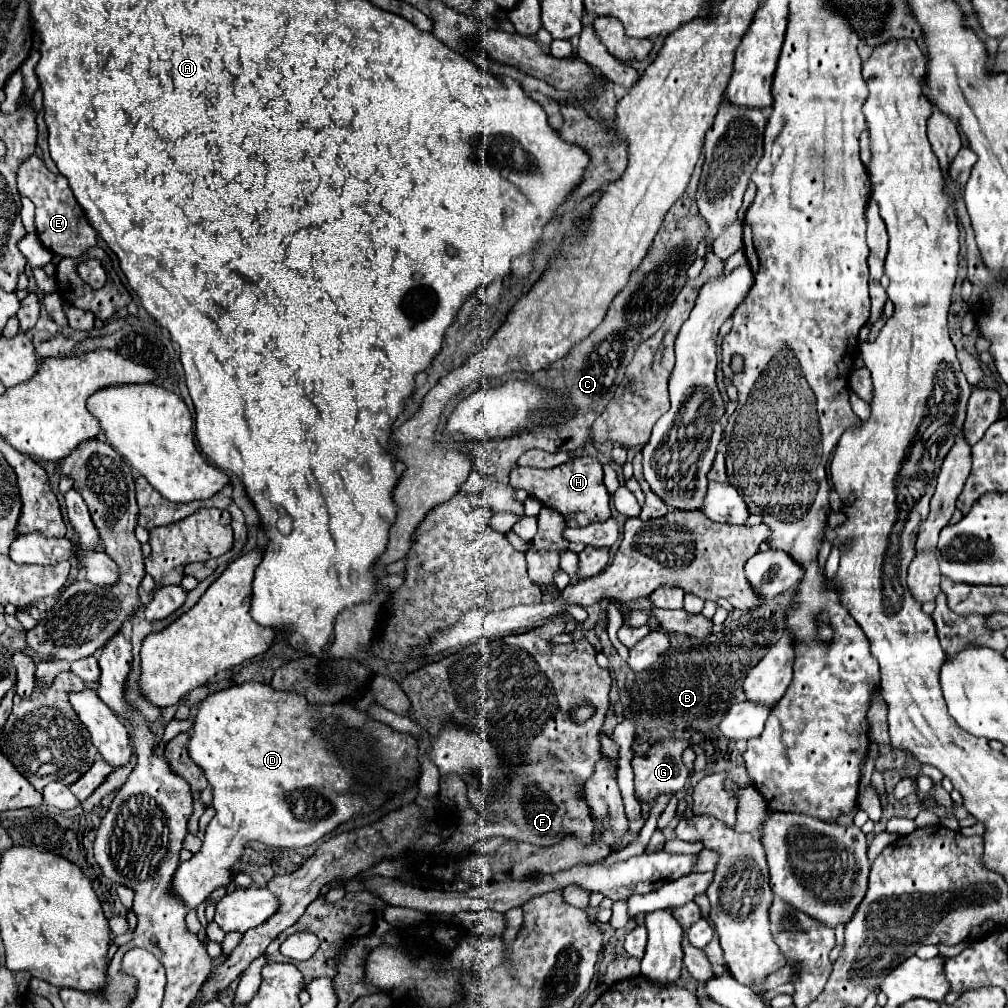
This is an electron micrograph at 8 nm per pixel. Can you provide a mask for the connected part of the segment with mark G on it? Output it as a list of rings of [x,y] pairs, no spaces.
[[[660,739],[648,747],[646,753],[634,755],[632,759],[632,769],[634,769],[634,795],[638,801],[652,803],[660,793],[676,793],[684,787],[684,783],[690,777],[690,771],[686,769],[682,761],[684,749],[690,747],[690,741],[684,739]]]

